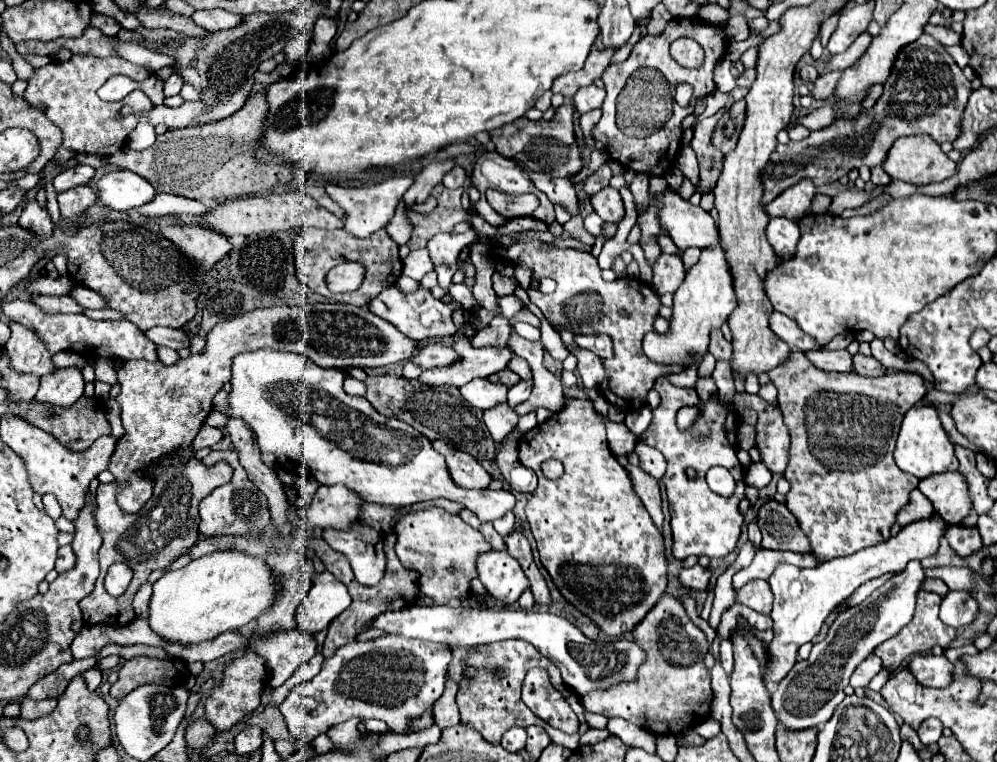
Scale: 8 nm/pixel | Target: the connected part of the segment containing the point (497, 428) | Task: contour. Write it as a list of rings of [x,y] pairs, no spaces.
[[[498,404],[494,408],[488,408],[484,410],[484,424],[486,428],[490,430],[494,442],[500,442],[504,440],[512,430],[514,426],[518,424],[518,414],[508,408],[506,404]]]

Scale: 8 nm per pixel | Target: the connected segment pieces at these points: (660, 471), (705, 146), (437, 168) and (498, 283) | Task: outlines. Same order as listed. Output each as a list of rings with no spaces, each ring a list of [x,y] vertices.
[[[638,442],[636,444],[636,454],[640,456],[640,468],[644,472],[654,476],[656,480],[660,480],[664,476],[666,462],[664,462],[664,456],[656,448],[648,448],[644,442]]]
[[[722,108],[714,115],[698,122],[698,126],[694,130],[694,138],[690,142],[698,156],[698,164],[700,164],[700,194],[714,188],[714,182],[718,180],[718,174],[720,174],[724,156],[720,154],[720,150],[716,150],[710,144],[710,134],[712,134],[712,126],[716,126],[716,120],[727,110],[728,108]]]
[[[446,160],[446,162],[432,162],[428,164],[414,180],[414,184],[410,186],[410,190],[406,190],[404,194],[404,204],[406,208],[412,208],[414,204],[426,202],[426,198],[430,196],[430,190],[442,182],[442,176],[452,170],[454,162]]]
[[[498,272],[492,276],[492,284],[494,284],[494,292],[498,296],[510,296],[516,290],[516,284],[510,278],[506,278],[506,276],[498,274]]]

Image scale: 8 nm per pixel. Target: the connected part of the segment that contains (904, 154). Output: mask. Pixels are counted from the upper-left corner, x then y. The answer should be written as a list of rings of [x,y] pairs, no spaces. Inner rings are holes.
[[[926,134],[924,136],[902,136],[902,138],[898,138],[892,144],[892,148],[888,150],[882,166],[890,174],[890,178],[902,180],[908,184],[916,184],[916,186],[924,186],[930,182],[942,182],[944,178],[950,178],[956,172],[956,164]]]

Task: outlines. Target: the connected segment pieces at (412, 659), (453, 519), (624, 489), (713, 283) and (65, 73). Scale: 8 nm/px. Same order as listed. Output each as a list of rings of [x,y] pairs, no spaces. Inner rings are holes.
[[[384,634],[370,642],[350,642],[348,646],[342,646],[332,658],[324,660],[322,672],[318,676],[314,676],[308,682],[296,684],[280,704],[280,712],[286,720],[290,734],[300,744],[310,744],[318,734],[324,734],[328,728],[352,716],[358,716],[362,720],[376,718],[386,722],[390,730],[404,732],[408,720],[420,716],[426,708],[434,706],[434,702],[442,696],[448,662],[450,662],[450,648],[438,642],[410,640],[394,634]]]
[[[436,506],[404,514],[394,524],[394,534],[398,560],[404,568],[420,574],[420,592],[434,598],[436,604],[450,604],[470,590],[470,580],[476,578],[476,556],[492,550],[478,530],[462,522],[460,516]]]
[[[570,398],[570,402],[550,416],[544,424],[532,428],[518,442],[520,462],[532,468],[538,476],[538,488],[526,504],[528,524],[538,544],[540,560],[562,596],[592,618],[608,636],[622,636],[634,630],[648,610],[658,602],[666,588],[666,558],[660,530],[654,526],[642,500],[636,496],[628,472],[618,464],[608,448],[604,420],[592,408],[592,402]],[[556,458],[564,464],[564,474],[558,480],[546,480],[540,464]]]
[[[722,246],[708,248],[702,252],[700,260],[686,274],[682,286],[674,294],[672,318],[668,332],[648,332],[644,336],[644,354],[658,364],[680,364],[690,368],[694,364],[692,354],[706,356],[710,344],[710,332],[726,324],[728,316],[736,308],[736,294],[732,290],[732,276],[724,258]]]
[[[72,56],[68,62],[52,62],[44,68],[38,68],[34,76],[28,80],[28,88],[24,92],[24,100],[32,108],[40,108],[42,104],[46,106],[44,114],[60,126],[64,132],[64,148],[72,152],[82,152],[82,154],[96,154],[108,158],[110,154],[118,152],[124,144],[128,134],[136,128],[138,120],[134,114],[120,116],[120,110],[124,106],[130,106],[132,110],[150,110],[152,102],[142,90],[134,90],[120,102],[104,102],[96,94],[98,88],[106,82],[108,76],[124,74],[130,76],[132,80],[140,82],[150,76],[150,72],[142,66],[136,66],[120,56],[112,58],[94,58],[94,56]]]

